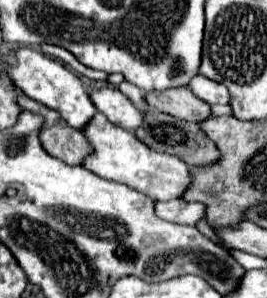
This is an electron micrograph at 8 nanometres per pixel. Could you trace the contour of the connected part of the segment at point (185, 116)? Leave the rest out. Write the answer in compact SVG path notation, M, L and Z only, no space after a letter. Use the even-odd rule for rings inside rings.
M189 87L153 91L153 93L147 93L145 99L149 107L153 107L155 111L173 115L175 119L203 123L207 121L207 117L211 117L211 105L197 99Z

